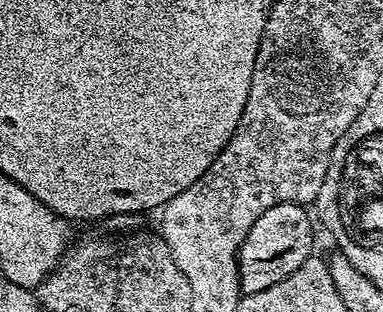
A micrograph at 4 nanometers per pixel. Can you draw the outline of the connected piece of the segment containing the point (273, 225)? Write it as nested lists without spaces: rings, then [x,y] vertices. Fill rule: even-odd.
[[[286,202],[269,208],[265,216],[249,228],[249,236],[245,236],[239,249],[239,289],[243,294],[271,288],[273,284],[285,280],[285,276],[297,272],[297,268],[312,257],[311,245],[315,242],[315,234],[311,231],[311,222],[312,215],[304,207]]]

